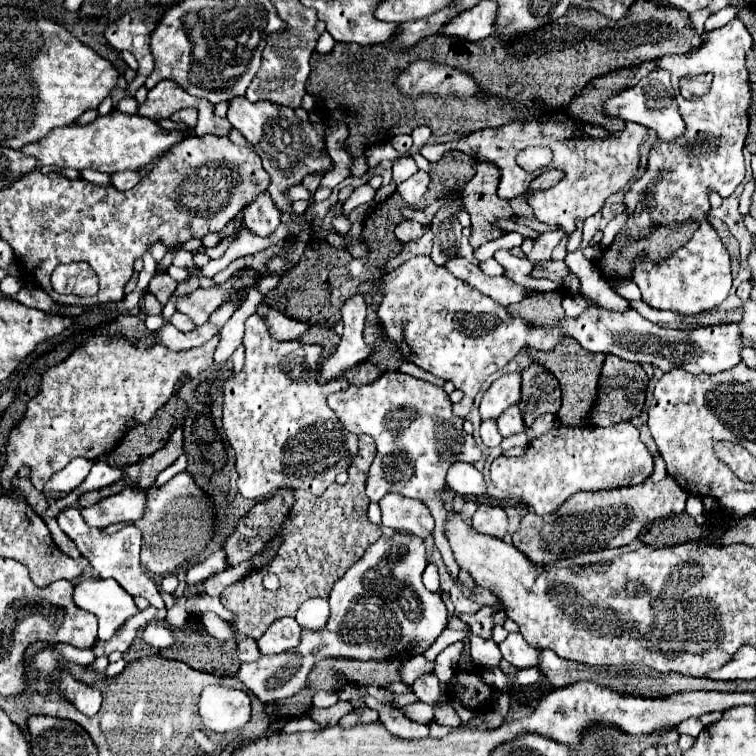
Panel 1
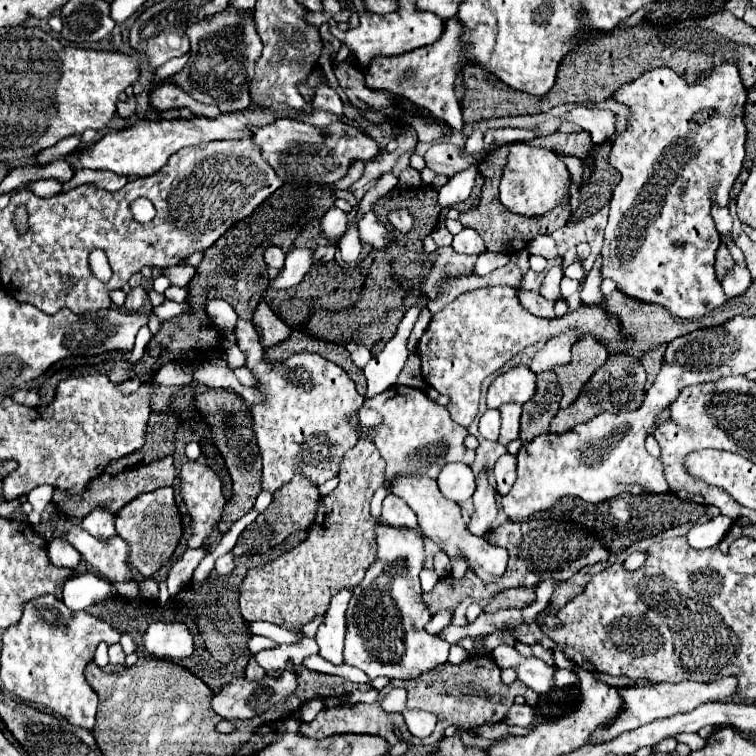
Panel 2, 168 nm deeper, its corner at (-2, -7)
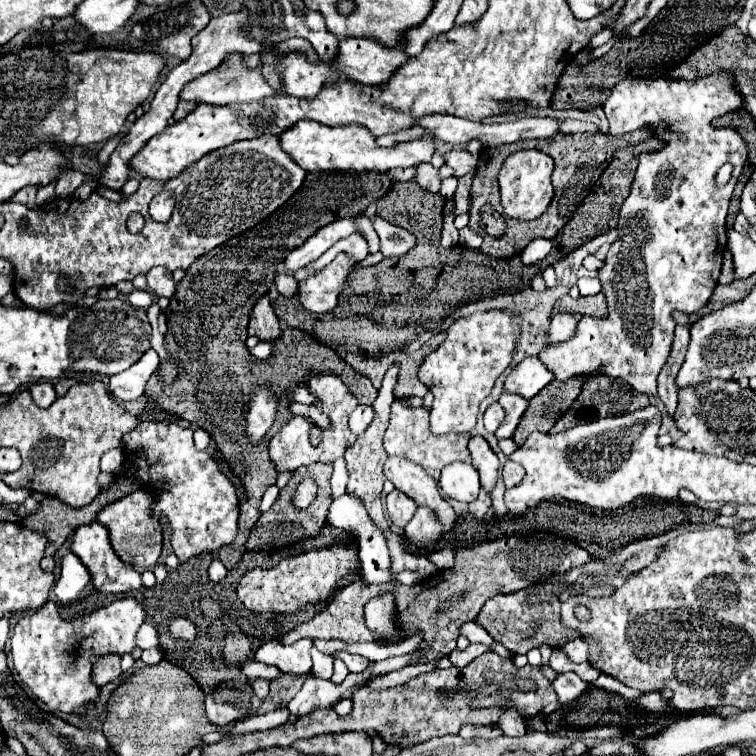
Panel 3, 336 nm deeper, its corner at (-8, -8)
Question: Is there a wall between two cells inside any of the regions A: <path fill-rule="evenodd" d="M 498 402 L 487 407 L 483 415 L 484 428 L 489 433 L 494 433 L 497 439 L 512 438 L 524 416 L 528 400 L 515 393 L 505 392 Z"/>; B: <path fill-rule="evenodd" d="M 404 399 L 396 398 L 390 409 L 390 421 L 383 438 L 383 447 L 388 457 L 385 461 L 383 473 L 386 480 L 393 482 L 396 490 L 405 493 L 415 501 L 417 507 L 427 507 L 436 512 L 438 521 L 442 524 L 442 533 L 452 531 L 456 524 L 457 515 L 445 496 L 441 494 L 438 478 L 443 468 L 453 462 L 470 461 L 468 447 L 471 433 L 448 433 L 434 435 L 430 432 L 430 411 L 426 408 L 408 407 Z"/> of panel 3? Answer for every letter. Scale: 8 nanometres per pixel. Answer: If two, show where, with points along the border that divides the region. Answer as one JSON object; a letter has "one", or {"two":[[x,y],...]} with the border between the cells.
{"A":{"two":[[498,401],[504,410],[504,418],[494,433]]},"B":{"two":[[388,455],[401,455],[418,463],[437,481]]}}

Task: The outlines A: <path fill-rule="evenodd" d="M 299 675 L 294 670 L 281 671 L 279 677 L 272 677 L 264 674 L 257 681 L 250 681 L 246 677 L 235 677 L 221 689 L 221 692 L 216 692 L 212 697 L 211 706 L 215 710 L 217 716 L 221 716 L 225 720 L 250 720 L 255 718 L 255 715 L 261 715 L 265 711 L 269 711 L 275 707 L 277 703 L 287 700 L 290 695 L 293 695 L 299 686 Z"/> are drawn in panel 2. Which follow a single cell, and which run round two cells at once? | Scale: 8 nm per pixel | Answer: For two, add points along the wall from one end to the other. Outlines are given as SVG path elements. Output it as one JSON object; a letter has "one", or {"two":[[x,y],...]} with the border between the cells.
{"A":"one"}

